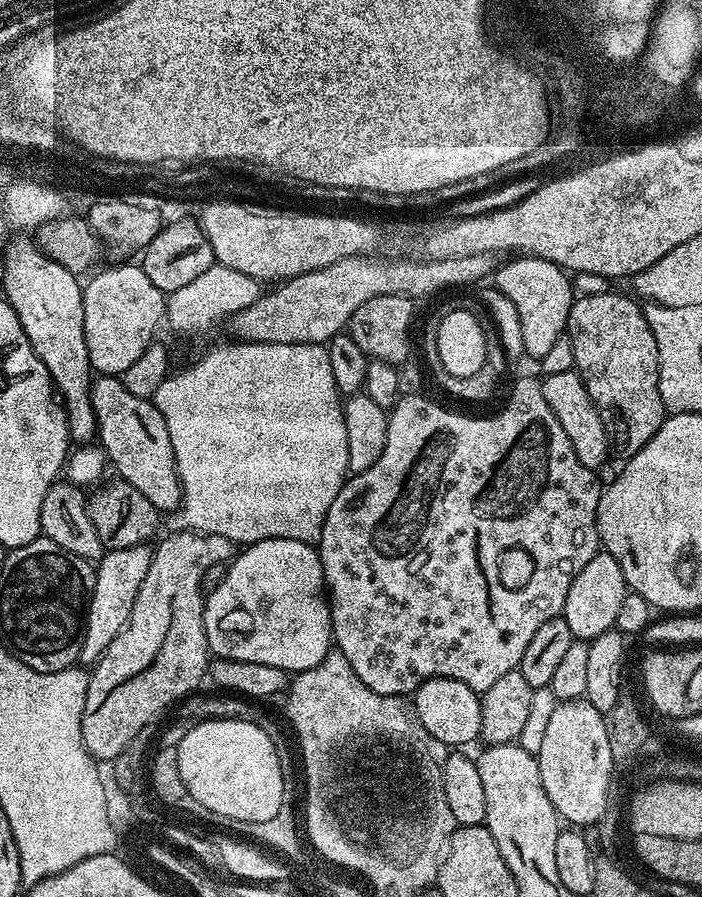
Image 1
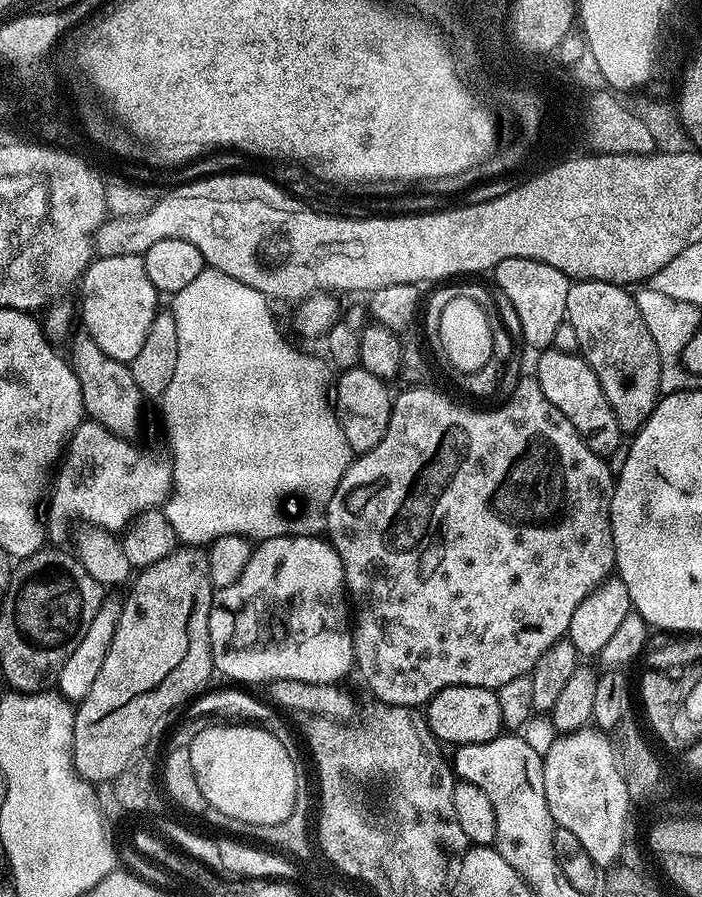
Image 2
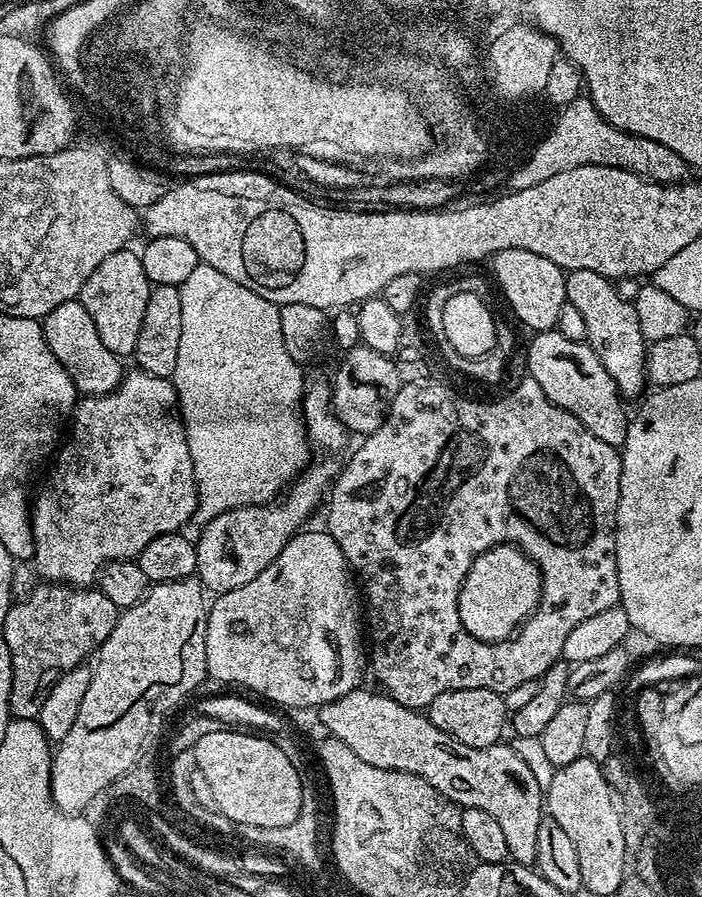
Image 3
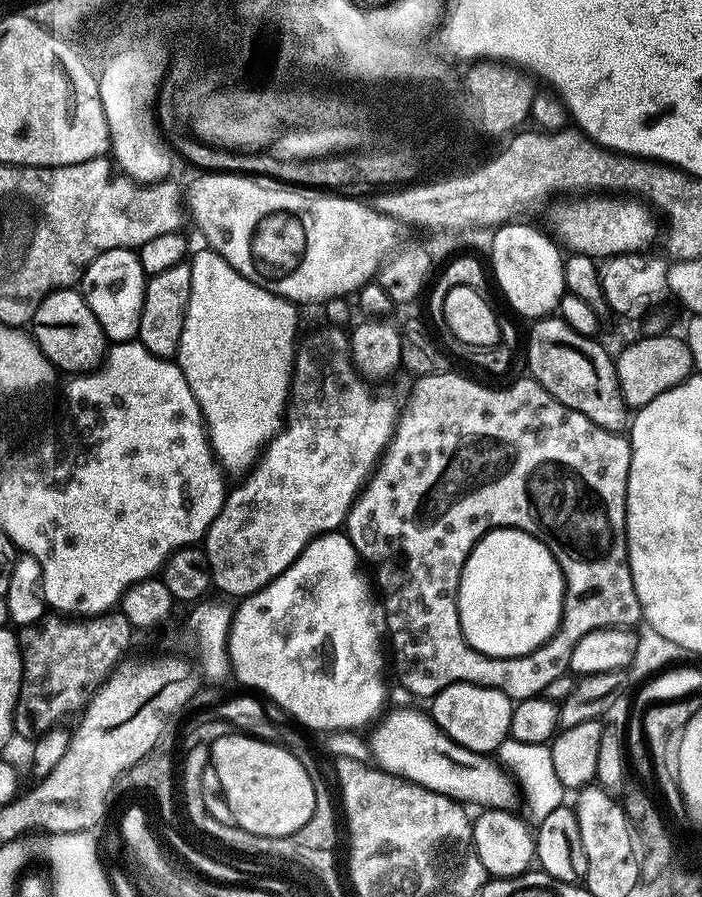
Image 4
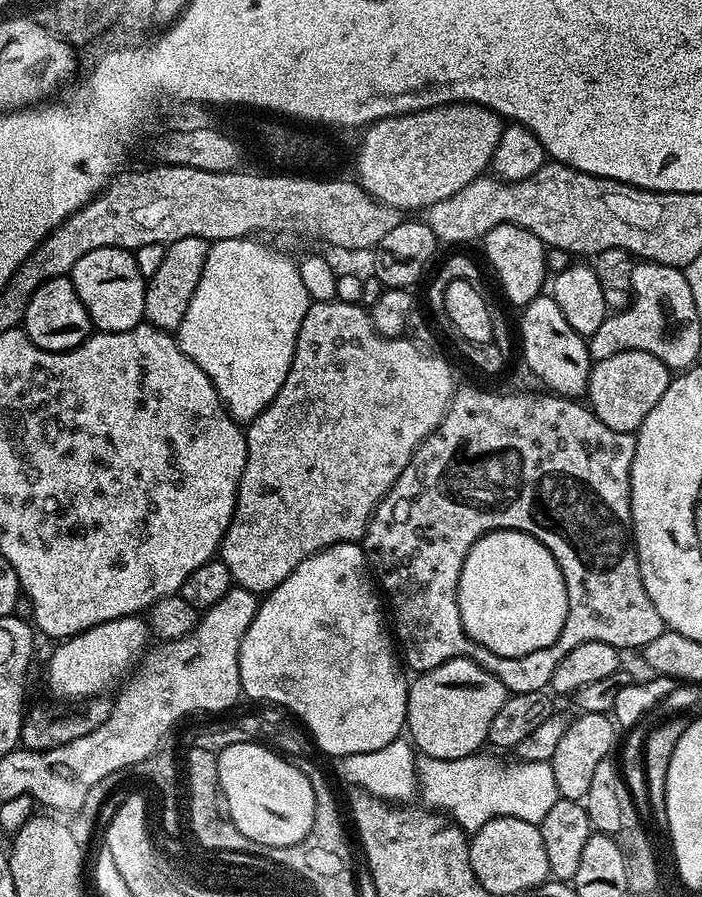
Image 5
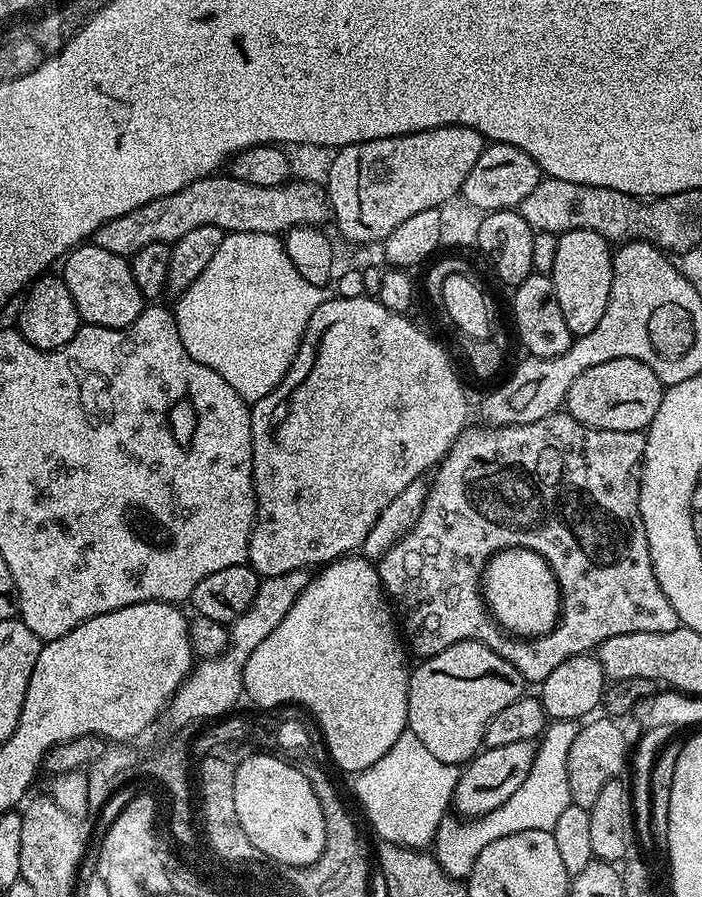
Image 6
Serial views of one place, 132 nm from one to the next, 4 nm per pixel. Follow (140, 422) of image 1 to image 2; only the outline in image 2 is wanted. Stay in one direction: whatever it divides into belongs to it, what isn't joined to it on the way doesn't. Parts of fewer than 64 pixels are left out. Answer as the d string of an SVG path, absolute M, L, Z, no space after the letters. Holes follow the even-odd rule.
M80 334L74 340L71 341L70 363L78 378L78 386L82 386L82 402L87 419L97 420L103 428L118 436L135 437L135 432L140 428L140 407L146 404L146 397L138 390L131 367L98 350L98 342L91 340L87 334Z

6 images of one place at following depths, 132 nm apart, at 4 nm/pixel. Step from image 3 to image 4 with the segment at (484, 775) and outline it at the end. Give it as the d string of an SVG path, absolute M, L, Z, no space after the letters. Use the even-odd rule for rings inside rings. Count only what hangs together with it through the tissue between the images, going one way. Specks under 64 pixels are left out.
M394 709L384 725L370 737L370 747L375 763L383 771L394 776L403 776L405 780L421 784L431 792L441 792L443 796L450 796L457 802L466 802L470 796L476 796L476 784L472 784L472 780L476 780L476 772L472 772L472 768L484 768L484 772L488 772L488 780L500 780L500 776L496 776L496 772L492 772L488 764L484 764L487 755L476 760L479 753L466 750L444 735L427 711Z

